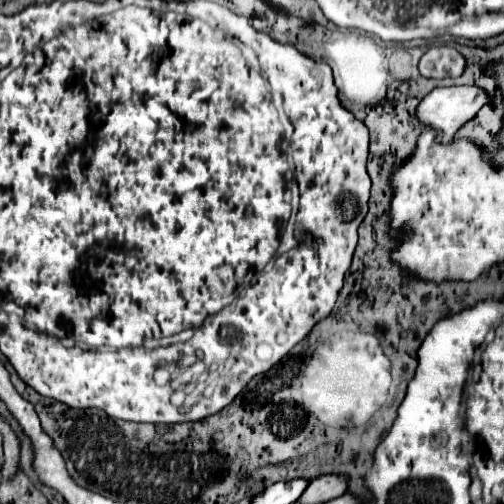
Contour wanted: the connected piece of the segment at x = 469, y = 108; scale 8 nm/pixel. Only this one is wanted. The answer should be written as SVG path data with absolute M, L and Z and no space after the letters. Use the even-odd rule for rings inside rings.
M476 85L436 87L422 99L422 105L418 105L418 117L422 117L428 127L440 131L440 141L450 141L454 133L490 101L492 97Z

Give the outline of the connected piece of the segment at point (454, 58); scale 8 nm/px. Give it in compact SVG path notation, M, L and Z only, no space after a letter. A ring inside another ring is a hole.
M432 45L420 59L420 73L430 79L460 77L466 69L466 57L448 45Z

